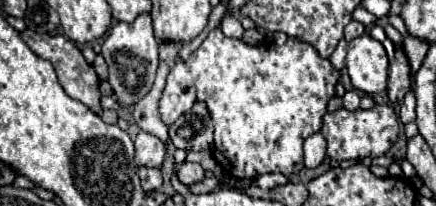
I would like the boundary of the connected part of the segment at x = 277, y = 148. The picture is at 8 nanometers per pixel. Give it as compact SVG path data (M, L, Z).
M214 29L186 59L186 65L196 77L198 101L206 103L214 123L214 157L228 175L236 179L254 179L264 173L290 175L304 167L304 139L322 129L322 115L326 113L328 99L334 95L334 87L340 79L340 73L328 59L322 59L312 45L292 37L282 47L274 47L274 43L246 45L240 39L226 37L220 29Z

